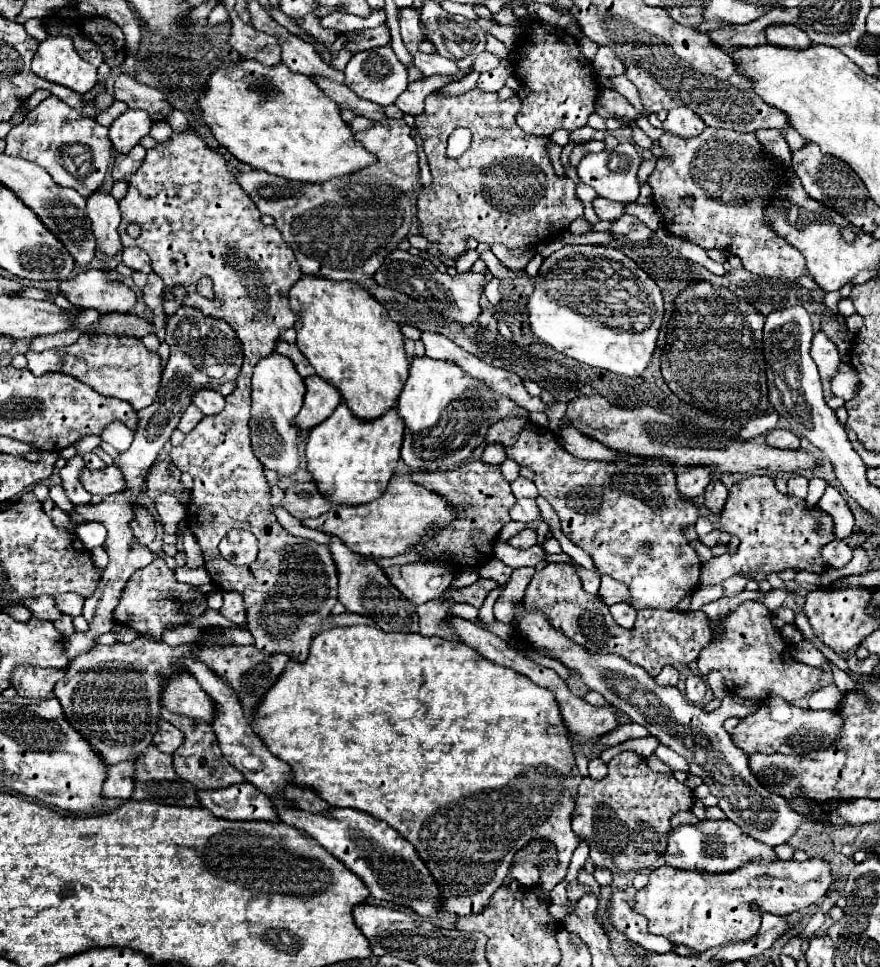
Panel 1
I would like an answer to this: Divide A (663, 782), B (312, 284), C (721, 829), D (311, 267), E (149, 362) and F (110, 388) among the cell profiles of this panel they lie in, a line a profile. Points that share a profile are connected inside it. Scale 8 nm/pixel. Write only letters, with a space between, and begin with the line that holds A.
A
B
C
D
E F

